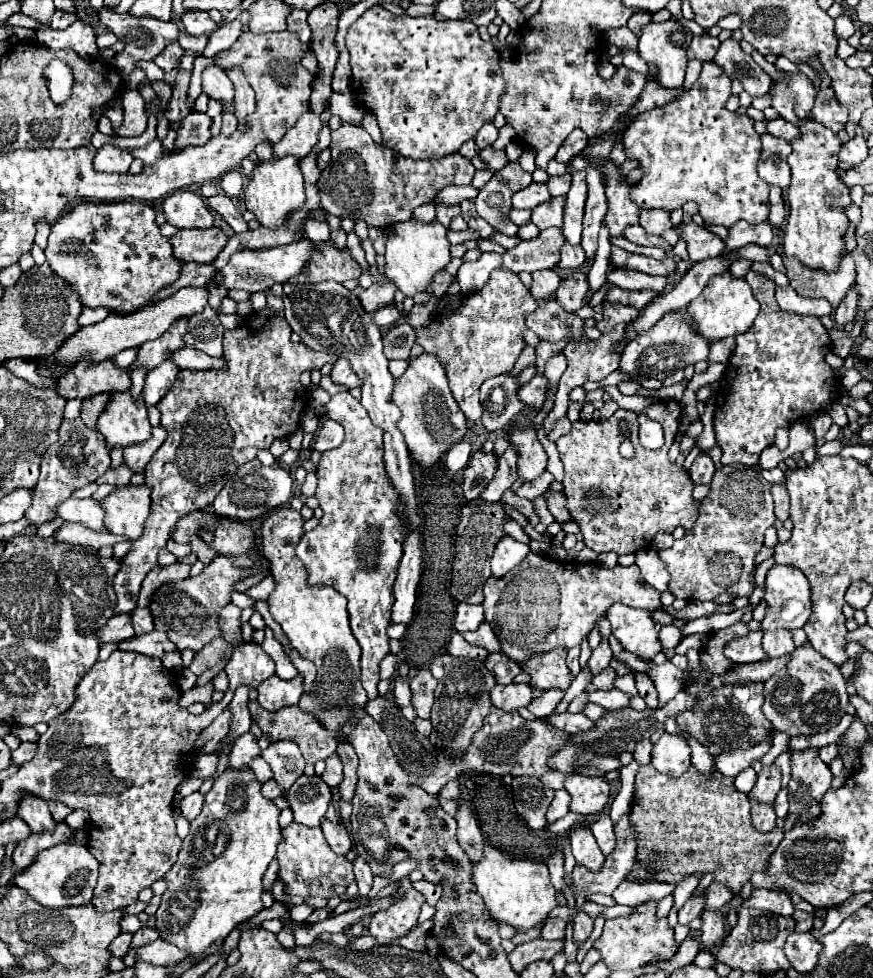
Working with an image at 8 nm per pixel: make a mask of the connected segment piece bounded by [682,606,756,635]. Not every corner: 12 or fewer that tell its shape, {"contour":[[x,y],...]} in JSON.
{"contour":[[747,606],[732,613],[714,613],[688,621],[682,635],[714,633],[740,621]]}

